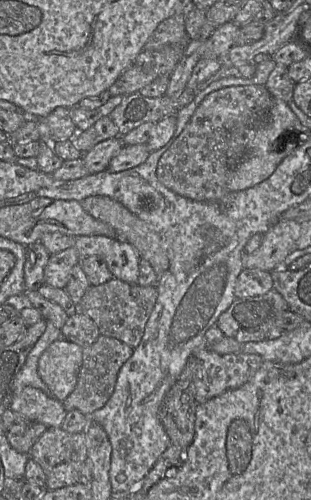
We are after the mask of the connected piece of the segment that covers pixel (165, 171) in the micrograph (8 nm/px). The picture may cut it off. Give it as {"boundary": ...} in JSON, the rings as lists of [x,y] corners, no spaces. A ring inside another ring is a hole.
{"boundary":[[[265,85],[233,86],[209,94],[198,106],[181,134],[161,156],[156,172],[158,180],[180,196],[216,203],[227,208],[231,204],[231,191],[227,187],[229,174],[246,154],[248,131],[267,118],[273,99]]]}

